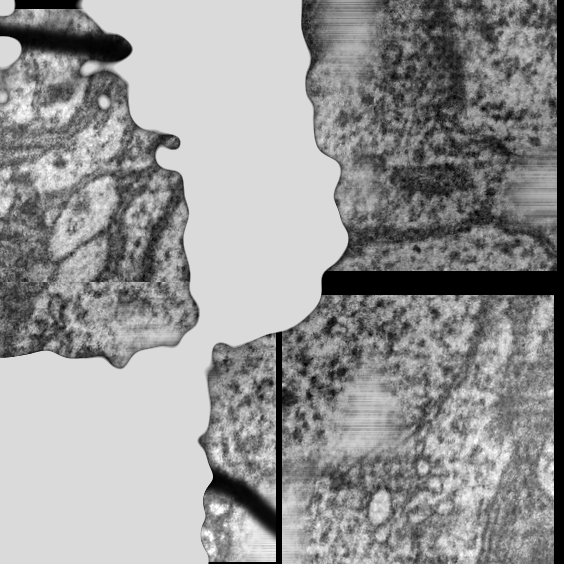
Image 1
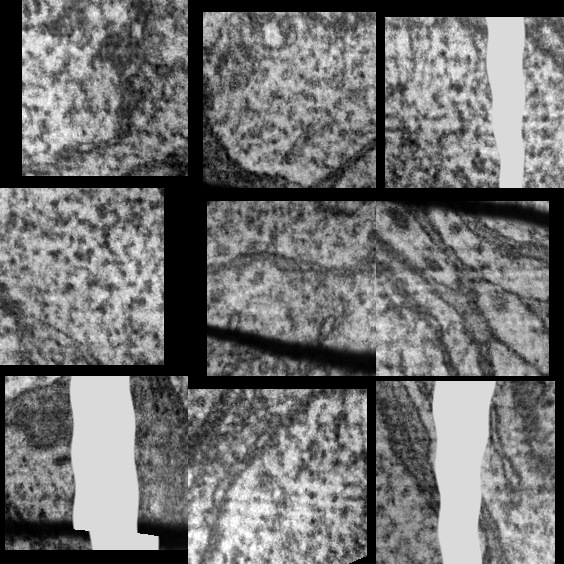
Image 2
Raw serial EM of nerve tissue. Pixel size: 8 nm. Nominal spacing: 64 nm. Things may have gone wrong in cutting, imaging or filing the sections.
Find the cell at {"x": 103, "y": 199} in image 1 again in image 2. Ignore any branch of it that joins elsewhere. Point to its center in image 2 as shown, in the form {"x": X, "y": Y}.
{"x": 510, "y": 320}

